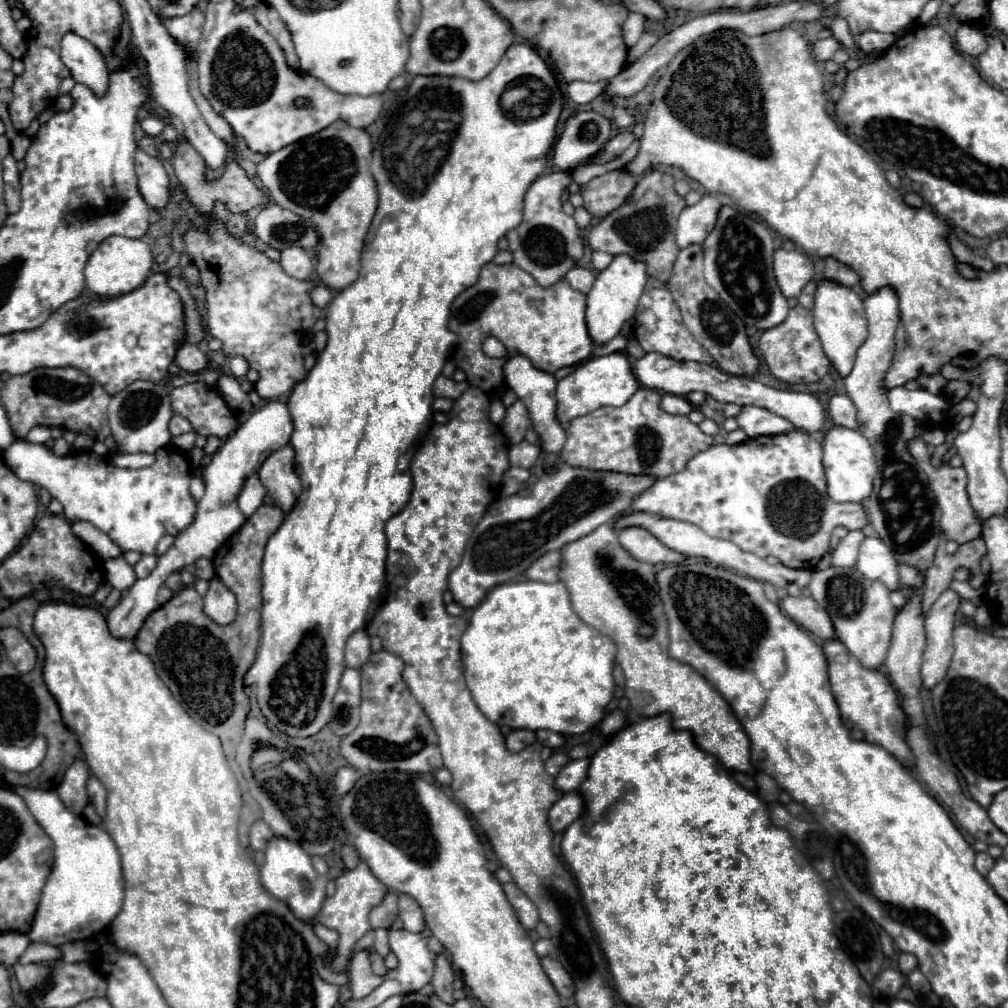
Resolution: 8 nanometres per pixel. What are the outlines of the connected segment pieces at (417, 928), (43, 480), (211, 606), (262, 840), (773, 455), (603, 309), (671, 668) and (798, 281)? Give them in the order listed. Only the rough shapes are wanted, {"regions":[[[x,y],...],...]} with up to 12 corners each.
{"regions":[[[399,894],[399,916],[409,932],[425,928],[419,904]],[[15,440],[5,462],[121,548],[153,554],[195,518],[169,448],[117,468]],[[219,578],[209,582],[205,614],[223,626],[237,616],[237,600]],[[257,820],[251,826],[251,850],[265,850],[273,838],[271,828]],[[801,430],[711,446],[627,510],[813,570],[861,504]],[[625,254],[597,274],[587,294],[593,344],[635,318],[645,264]],[[611,524],[561,550],[583,622],[617,646],[625,696],[669,714],[725,768],[749,738],[691,666],[669,658],[657,566]],[[775,250],[775,278],[787,298],[797,298],[813,278],[805,252]]]}

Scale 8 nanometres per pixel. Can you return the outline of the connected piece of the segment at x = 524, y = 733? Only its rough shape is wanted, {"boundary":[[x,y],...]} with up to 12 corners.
{"boundary":[[513,730],[507,748],[513,752],[527,748],[537,740],[533,730]]}

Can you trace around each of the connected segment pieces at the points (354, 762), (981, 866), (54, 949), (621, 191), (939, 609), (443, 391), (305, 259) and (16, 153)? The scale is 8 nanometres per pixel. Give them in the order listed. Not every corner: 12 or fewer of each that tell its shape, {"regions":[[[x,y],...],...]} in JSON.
{"regions":[[[385,650],[361,668],[357,770],[431,774],[437,734]],[[979,852],[975,868],[987,876],[995,860],[987,852]],[[31,942],[21,964],[61,958],[59,946]],[[613,170],[581,186],[583,208],[605,218],[631,196],[637,178]],[[947,588],[927,612],[921,668],[933,688],[953,656],[961,596]],[[439,376],[433,394],[457,400],[469,388],[467,382],[453,382]],[[297,246],[281,252],[281,268],[297,280],[313,274],[313,258]],[[17,134],[11,140],[11,154],[23,160],[31,138]]]}

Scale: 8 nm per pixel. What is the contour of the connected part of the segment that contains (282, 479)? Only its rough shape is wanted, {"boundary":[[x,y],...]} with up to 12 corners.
{"boundary":[[293,448],[259,468],[269,496],[287,514],[301,494]]}

